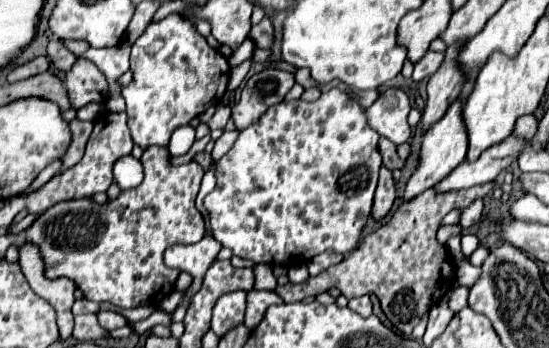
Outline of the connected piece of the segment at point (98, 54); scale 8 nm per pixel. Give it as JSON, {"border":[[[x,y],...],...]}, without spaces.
{"border":[[[122,42],[122,46],[114,48],[89,48],[88,52],[77,58],[88,58],[96,64],[110,82],[110,98],[118,98],[122,92],[120,76],[130,69],[130,53],[131,44]]]}

